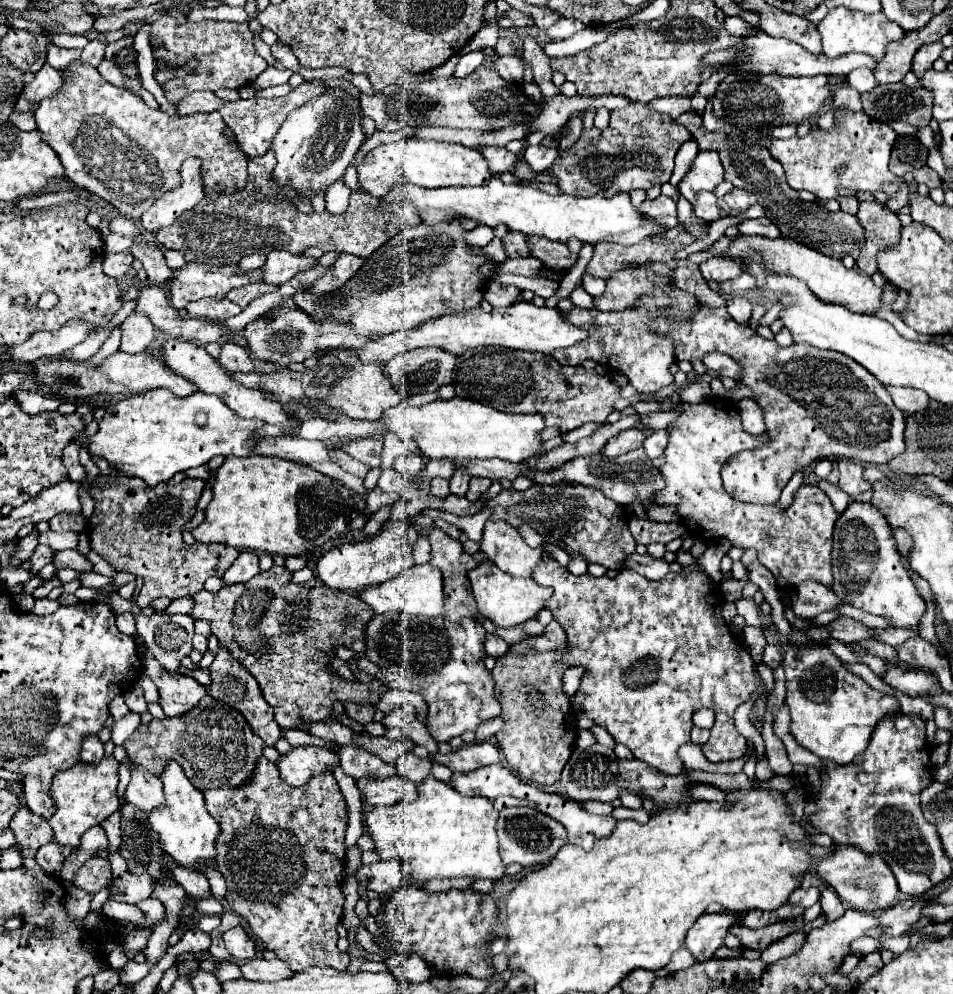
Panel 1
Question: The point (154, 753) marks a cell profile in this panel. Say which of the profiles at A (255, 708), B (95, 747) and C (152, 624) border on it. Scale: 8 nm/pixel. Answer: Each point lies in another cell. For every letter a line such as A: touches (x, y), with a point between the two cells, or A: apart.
A: touches (241, 715)
B: apart
C: apart

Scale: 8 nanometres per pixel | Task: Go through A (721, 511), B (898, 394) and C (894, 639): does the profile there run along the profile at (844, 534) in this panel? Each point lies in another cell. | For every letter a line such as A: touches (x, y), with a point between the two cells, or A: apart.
A: touches (831, 551)
B: apart
C: touches (904, 627)

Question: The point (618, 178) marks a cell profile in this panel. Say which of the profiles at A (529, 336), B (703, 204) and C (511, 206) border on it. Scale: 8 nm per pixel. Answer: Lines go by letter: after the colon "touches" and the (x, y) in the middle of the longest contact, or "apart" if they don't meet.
A: apart
B: apart
C: touches (593, 195)

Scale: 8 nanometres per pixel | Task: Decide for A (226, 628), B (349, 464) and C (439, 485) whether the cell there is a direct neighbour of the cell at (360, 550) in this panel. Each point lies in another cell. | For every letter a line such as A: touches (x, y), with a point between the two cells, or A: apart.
A: touches (333, 588)
B: apart
C: apart

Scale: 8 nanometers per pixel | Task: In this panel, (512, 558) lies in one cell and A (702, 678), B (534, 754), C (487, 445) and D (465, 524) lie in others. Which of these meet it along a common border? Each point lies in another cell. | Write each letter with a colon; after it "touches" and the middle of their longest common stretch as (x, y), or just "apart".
A: touches (536, 565)
B: apart
C: apart
D: touches (483, 530)

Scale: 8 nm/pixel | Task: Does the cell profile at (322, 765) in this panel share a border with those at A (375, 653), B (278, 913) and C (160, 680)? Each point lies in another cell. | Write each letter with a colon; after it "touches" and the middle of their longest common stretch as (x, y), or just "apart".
A: apart
B: touches (294, 785)
C: apart

